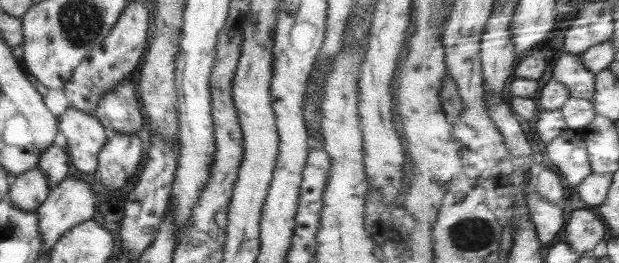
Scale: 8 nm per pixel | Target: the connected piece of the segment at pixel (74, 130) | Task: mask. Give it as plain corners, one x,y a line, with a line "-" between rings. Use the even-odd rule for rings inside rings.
70,106
58,117
58,126
66,136
65,149
74,168
89,178
98,168
98,154
109,132
97,117

